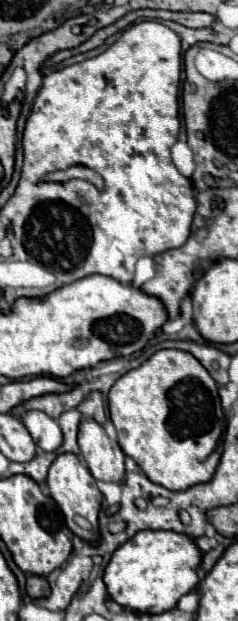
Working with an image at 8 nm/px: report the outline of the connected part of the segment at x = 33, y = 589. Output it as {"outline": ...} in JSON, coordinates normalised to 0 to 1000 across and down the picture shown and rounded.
{"outline":[[[126,926],[109,932],[109,955],[126,965],[168,965],[168,961],[202,961],[210,958],[210,942],[185,929],[151,929]]]}

